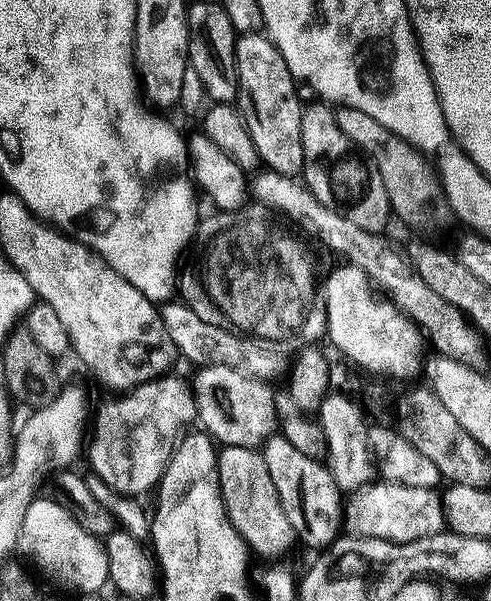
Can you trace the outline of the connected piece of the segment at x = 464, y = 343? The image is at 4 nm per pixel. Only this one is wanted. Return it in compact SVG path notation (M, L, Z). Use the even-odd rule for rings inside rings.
M268 168L254 173L251 178L251 194L258 203L268 206L278 215L286 214L293 222L298 222L309 234L314 234L323 245L337 254L342 254L344 261L350 266L357 266L367 275L374 287L389 302L397 307L402 314L410 318L417 329L434 347L438 354L445 354L448 358L466 359L469 355L470 325L461 311L444 302L413 270L412 264L404 253L401 254L388 242L388 237L379 234L368 234L359 224L345 217L344 213L337 214L332 205L320 202L309 187L300 181L294 180L290 175L277 174Z

